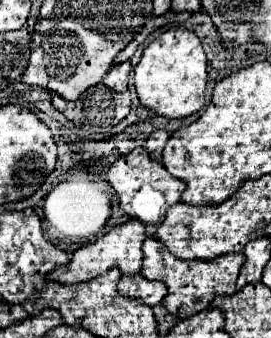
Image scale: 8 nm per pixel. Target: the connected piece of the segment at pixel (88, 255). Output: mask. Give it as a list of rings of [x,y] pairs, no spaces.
[[[132,218],[126,224],[114,226],[108,234],[98,238],[94,244],[78,248],[66,266],[58,266],[50,272],[48,280],[60,282],[60,284],[78,284],[78,282],[86,282],[96,276],[102,276],[110,268],[118,268],[122,274],[138,274],[142,268],[142,260],[144,260],[144,252],[142,252],[144,240],[146,240],[144,226]]]

